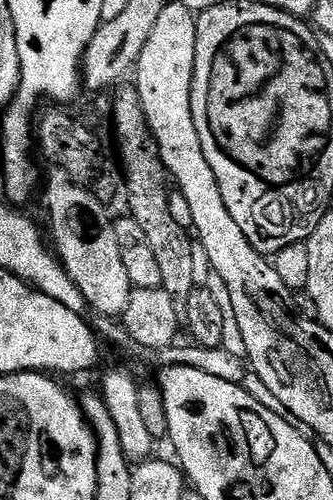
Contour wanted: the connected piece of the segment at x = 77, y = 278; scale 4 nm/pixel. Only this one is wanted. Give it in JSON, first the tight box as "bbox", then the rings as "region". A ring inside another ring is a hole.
{"bbox":[47,178,133,317],"region":[[[66,178],[58,179],[47,188],[47,220],[55,239],[54,251],[88,309],[92,308],[103,316],[122,317],[133,289],[121,262],[112,217],[107,217],[104,201]]]}

